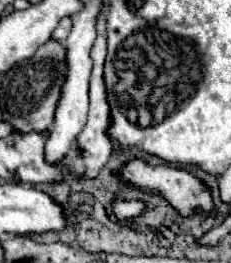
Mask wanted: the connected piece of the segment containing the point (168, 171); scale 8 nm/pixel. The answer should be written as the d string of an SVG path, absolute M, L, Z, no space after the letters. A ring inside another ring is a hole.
M132 160L128 162L122 170L120 176L152 194L160 194L164 196L182 216L188 216L192 212L212 212L212 196L206 190L206 186L188 170L180 170L180 168L172 168L172 166L148 166L144 160Z

